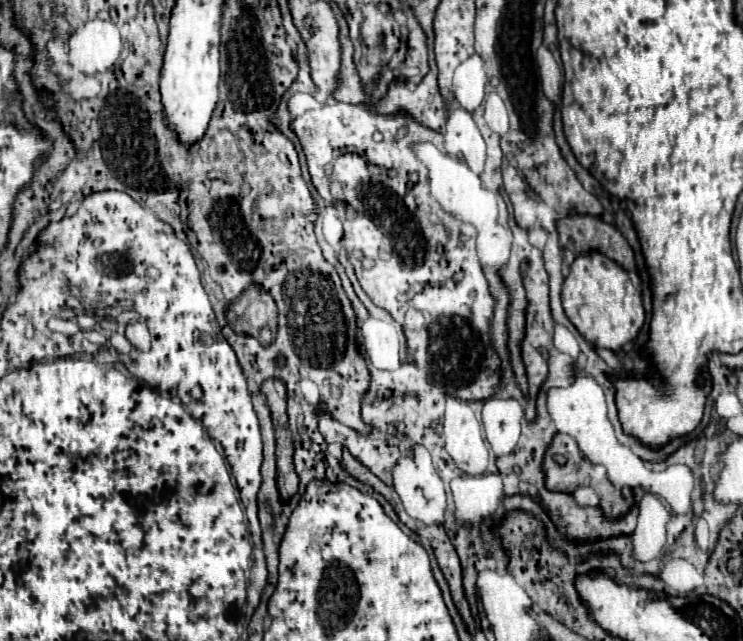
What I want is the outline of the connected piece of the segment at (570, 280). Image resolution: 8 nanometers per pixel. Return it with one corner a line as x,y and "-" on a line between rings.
588,253
574,259
562,287
562,305
568,319
590,345
614,353
618,353
622,345
632,343
646,321
642,297
634,289
628,273
602,253

